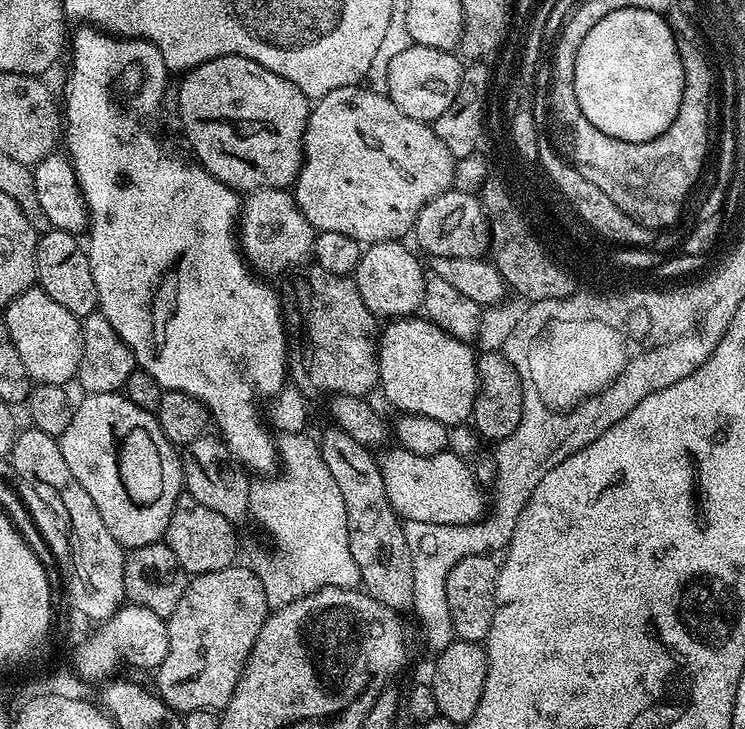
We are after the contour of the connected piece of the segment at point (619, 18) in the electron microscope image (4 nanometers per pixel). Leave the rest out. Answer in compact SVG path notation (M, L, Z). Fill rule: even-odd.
M622 8L605 14L582 38L576 65L570 74L575 105L589 121L596 121L604 134L628 143L648 143L664 134L682 102L684 74L675 34L665 17L646 9Z

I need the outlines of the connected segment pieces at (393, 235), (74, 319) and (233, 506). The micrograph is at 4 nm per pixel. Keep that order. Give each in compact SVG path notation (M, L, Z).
M342 86L338 90L330 90L320 100L311 105L308 113L308 125L304 131L304 161L300 165L300 174L296 177L294 197L297 207L300 208L306 222L312 224L317 233L333 232L346 234L350 238L360 241L361 245L381 244L387 240L400 240L404 235L411 233L416 227L416 219L422 210L434 197L441 192L449 191L454 180L454 157L448 152L446 146L432 133L431 127L424 120L410 118L387 95L374 93L368 86Z
M33 286L6 305L2 319L10 330L10 338L14 338L14 346L18 346L22 366L26 366L36 384L64 386L68 379L71 381L75 377L82 358L81 317L70 314L70 310L58 306L50 294Z
M201 438L195 441L187 449L182 460L184 469L184 488L187 495L193 496L202 506L214 510L217 514L222 514L222 518L239 522L250 512L250 480L247 480L245 469L234 459L228 451L227 444L223 439L208 440Z

